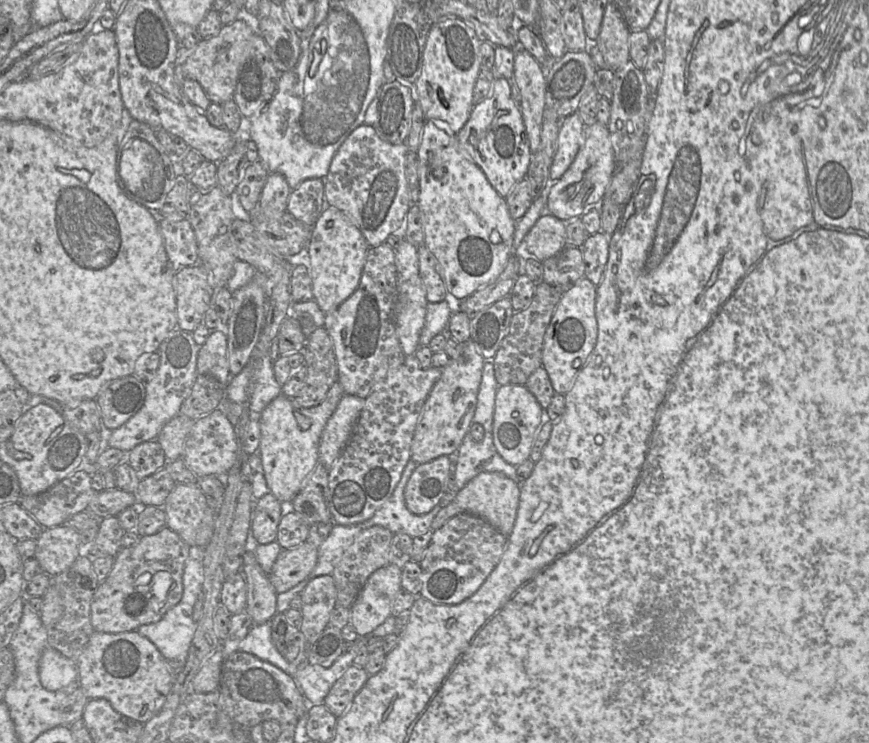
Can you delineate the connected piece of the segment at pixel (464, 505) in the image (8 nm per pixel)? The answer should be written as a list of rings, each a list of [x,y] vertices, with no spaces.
[[[482,472],[470,480],[449,505],[438,512],[432,522],[431,530],[440,529],[447,521],[460,513],[472,513],[483,518],[508,537],[514,529],[520,495],[521,484],[519,481],[513,481],[500,472]]]

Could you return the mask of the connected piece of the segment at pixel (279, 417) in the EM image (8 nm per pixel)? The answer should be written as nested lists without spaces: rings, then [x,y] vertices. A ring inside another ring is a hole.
[[[337,381],[328,391],[325,400],[315,407],[295,408],[291,399],[281,395],[260,414],[259,454],[263,473],[270,492],[285,506],[290,505],[319,464],[319,444],[322,432],[343,395],[343,387]]]

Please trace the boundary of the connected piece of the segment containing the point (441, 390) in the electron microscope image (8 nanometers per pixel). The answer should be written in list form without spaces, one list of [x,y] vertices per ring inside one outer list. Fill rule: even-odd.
[[[471,339],[459,343],[459,356],[443,368],[416,425],[410,459],[418,465],[457,452],[473,423],[484,364],[484,358]]]

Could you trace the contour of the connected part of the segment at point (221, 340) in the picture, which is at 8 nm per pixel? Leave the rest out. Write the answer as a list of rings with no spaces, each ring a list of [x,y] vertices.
[[[219,330],[212,331],[205,344],[199,349],[197,372],[215,378],[226,390],[231,378],[226,334]]]

